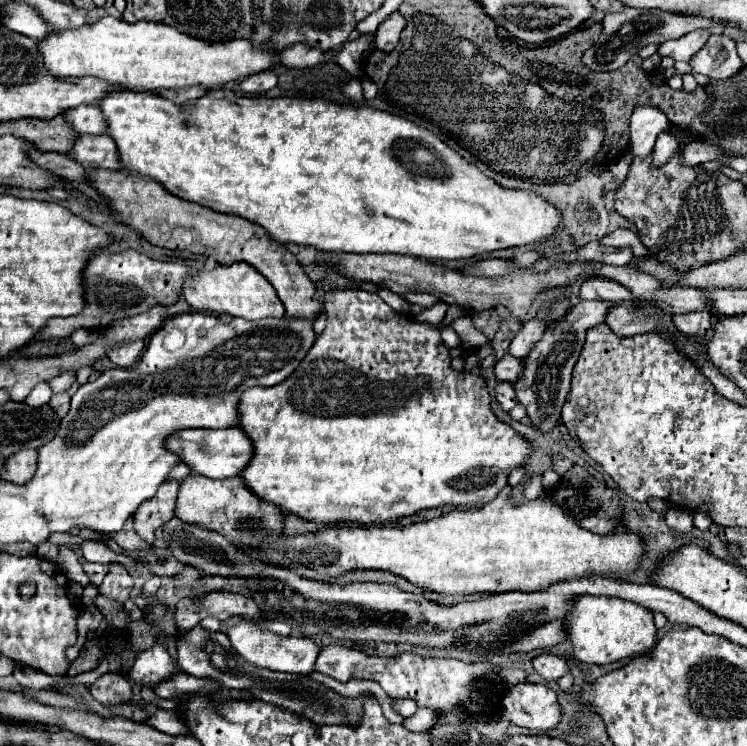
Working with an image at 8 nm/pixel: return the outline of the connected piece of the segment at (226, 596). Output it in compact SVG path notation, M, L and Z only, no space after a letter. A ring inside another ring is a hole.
M213 590L203 594L201 598L187 598L181 602L179 608L175 608L175 622L183 628L195 626L195 622L203 618L217 618L227 620L237 614L245 616L259 616L259 608L251 598L245 598L241 594L225 592L225 590Z

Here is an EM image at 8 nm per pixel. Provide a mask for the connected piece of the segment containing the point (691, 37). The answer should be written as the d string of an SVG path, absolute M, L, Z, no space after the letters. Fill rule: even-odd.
M693 30L677 40L663 42L659 46L659 54L669 56L673 60L691 60L691 56L695 56L703 48L709 36L711 36L709 30Z

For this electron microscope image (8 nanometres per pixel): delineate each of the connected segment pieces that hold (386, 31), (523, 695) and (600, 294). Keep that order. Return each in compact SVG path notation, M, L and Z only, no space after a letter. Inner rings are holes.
M399 12L389 14L377 28L375 32L375 46L383 52L391 52L395 48L395 44L399 42L399 34L405 28L405 20Z
M515 684L501 698L501 714L523 728L547 730L559 722L557 696L545 684Z
M587 276L579 288L579 298L581 300L611 300L611 302L621 302L621 300L631 300L631 292L617 284L615 280L603 278L603 276Z

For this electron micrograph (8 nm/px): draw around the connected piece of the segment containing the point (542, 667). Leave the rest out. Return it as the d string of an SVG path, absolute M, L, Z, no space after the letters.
M547 652L547 654L539 654L533 658L533 670L539 672L545 680L559 680L565 672L569 672L565 660L561 660L559 656Z

